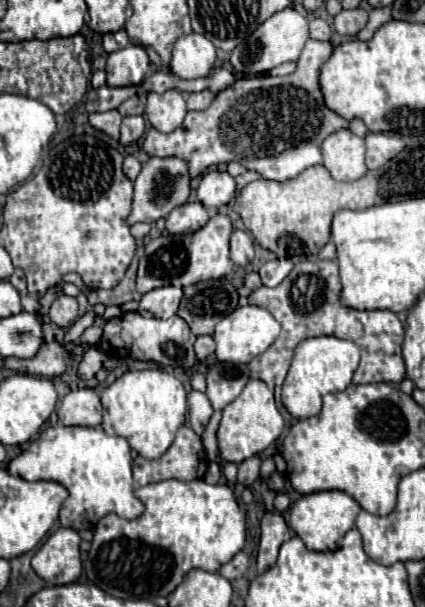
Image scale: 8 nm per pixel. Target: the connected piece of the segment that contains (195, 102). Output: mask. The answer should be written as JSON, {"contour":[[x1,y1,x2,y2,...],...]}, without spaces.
{"contour":[[201,91,201,93,191,93,189,99,187,99,187,109,189,111,201,111,201,109,207,109,207,105,211,105,213,101,213,93,207,93,207,91]]}

